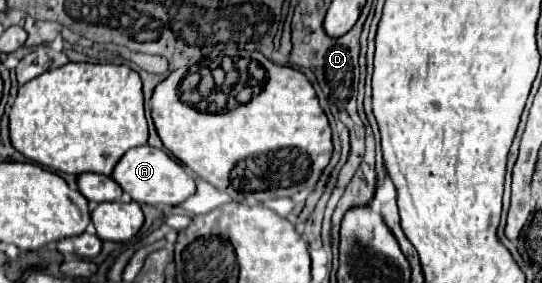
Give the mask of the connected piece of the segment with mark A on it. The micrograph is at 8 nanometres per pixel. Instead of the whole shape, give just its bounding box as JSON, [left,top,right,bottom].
[112,145,196,205]

